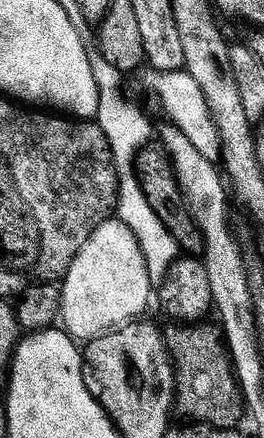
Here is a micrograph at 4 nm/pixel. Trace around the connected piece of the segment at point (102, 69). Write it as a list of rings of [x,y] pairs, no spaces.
[[[95,43],[88,47],[87,59],[90,61],[91,73],[95,83],[99,85],[99,105],[94,121],[99,125],[111,147],[112,159],[115,162],[116,173],[119,176],[119,193],[117,195],[116,215],[135,235],[135,239],[142,249],[143,257],[147,261],[147,273],[153,286],[158,287],[164,280],[166,269],[179,256],[180,250],[171,237],[169,230],[158,220],[154,209],[150,207],[140,181],[135,174],[135,162],[141,148],[151,142],[154,127],[141,109],[124,98],[122,91],[123,72],[103,57],[102,51]]]

